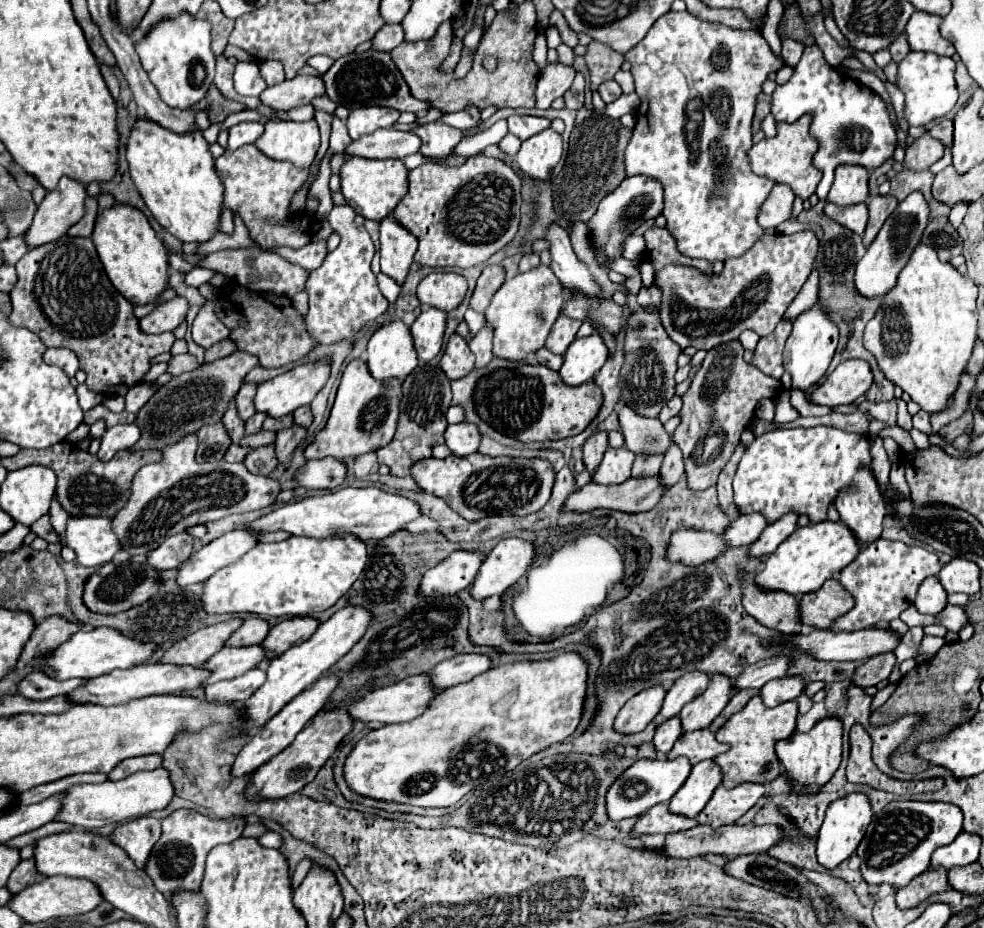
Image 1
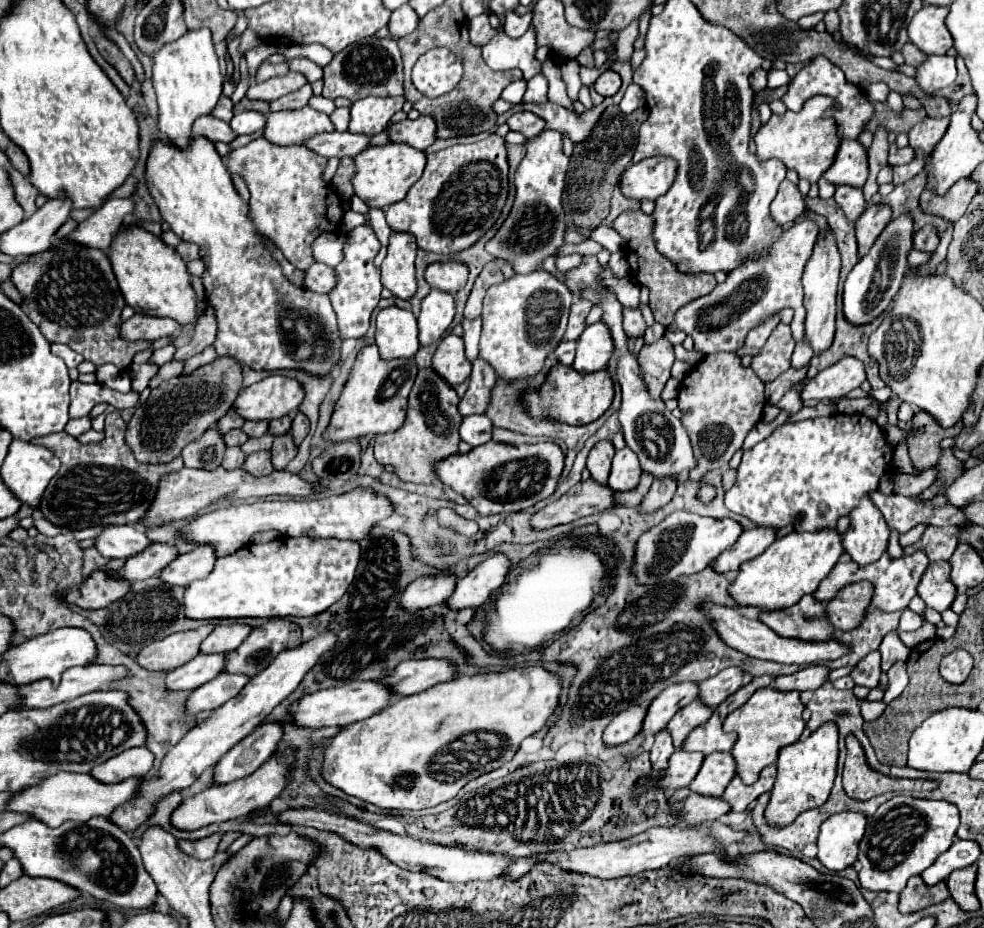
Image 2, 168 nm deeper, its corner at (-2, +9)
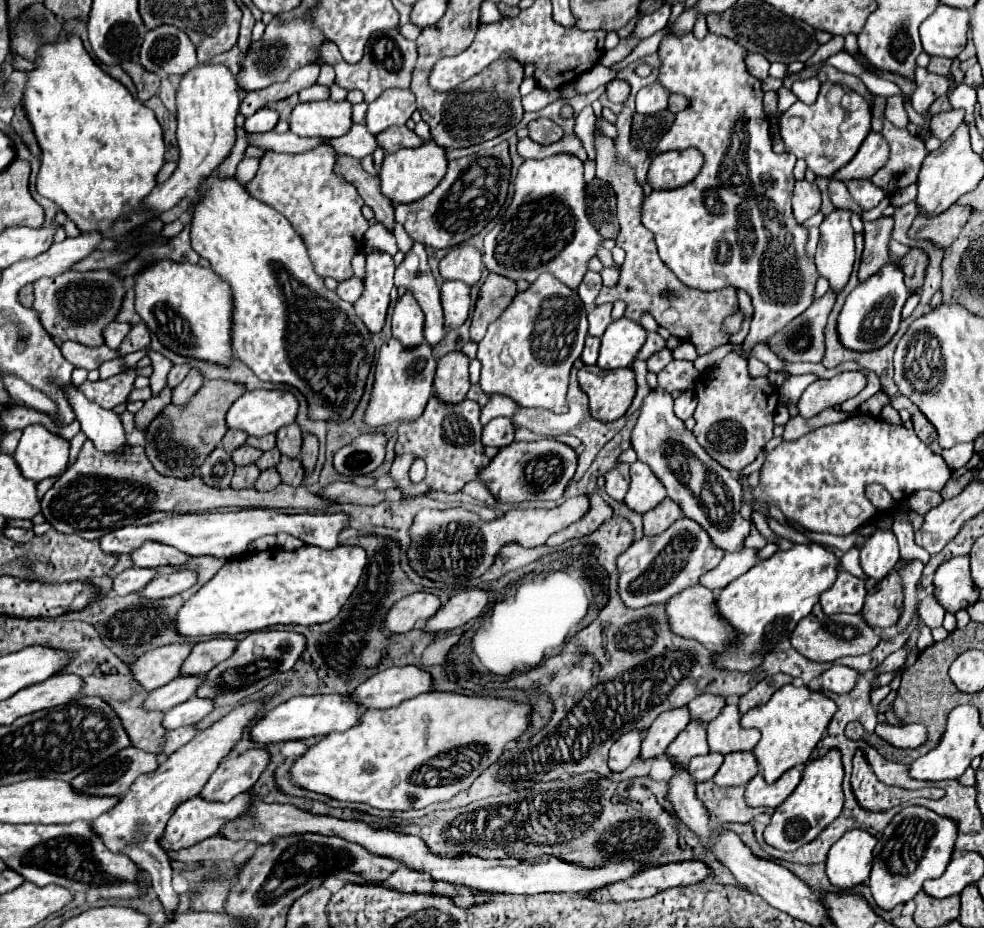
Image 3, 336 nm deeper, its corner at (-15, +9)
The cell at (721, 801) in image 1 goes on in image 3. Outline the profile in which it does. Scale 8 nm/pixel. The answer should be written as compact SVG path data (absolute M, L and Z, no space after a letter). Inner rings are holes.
M798 767L788 769L776 783L768 785L764 777L758 773L748 785L746 785L746 803L752 807L778 807L800 783L802 773Z

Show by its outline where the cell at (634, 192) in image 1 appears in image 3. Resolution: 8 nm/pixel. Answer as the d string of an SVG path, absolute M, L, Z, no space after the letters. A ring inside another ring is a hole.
M684 149L684 151L666 151L658 153L648 169L648 183L652 189L678 189L690 183L704 159L700 151L696 149Z

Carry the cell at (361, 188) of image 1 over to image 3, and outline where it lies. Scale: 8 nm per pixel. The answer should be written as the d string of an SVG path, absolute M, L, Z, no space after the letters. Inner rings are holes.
M428 141L416 149L400 149L396 153L386 153L386 157L380 165L380 173L378 173L380 189L394 205L418 201L440 183L440 179L446 173L446 165L448 165L448 161L446 161L444 149L440 145L436 145L434 141Z

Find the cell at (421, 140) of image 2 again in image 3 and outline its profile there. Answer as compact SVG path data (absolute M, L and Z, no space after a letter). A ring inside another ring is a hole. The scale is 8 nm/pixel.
M394 125L388 131L382 131L380 135L376 135L376 141L386 153L398 151L402 147L420 147L420 145L424 145L424 141L412 129L408 129L406 125L400 125L400 127Z

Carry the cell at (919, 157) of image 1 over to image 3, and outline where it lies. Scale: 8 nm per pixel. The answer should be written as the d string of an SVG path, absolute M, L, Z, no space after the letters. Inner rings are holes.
M950 109L946 113L938 113L930 121L930 133L940 141L946 141L964 121L964 109Z

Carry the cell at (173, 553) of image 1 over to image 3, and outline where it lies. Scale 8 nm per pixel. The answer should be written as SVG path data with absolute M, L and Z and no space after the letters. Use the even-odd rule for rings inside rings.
M130 567L114 579L114 591L118 595L136 593L136 591L144 589L154 579L156 573L158 573L158 569L152 569L152 567Z

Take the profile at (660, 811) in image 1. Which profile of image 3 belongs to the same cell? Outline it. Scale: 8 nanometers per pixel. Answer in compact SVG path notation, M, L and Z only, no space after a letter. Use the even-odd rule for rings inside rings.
M712 781L698 783L696 787L700 801L706 803L712 823L750 823L756 813L762 813L762 807L750 807L744 801L744 787L716 787Z

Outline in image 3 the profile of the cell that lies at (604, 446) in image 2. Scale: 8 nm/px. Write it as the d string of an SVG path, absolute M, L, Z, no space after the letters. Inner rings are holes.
M618 463L614 469L610 469L606 473L606 493L616 499L622 501L626 491L628 491L628 483L630 483L630 475L628 475L628 463Z

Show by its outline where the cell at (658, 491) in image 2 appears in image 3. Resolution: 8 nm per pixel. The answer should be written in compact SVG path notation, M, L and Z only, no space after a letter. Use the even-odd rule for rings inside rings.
M666 497L658 507L644 515L644 535L658 535L666 531L676 519L680 519L682 509L670 497Z

